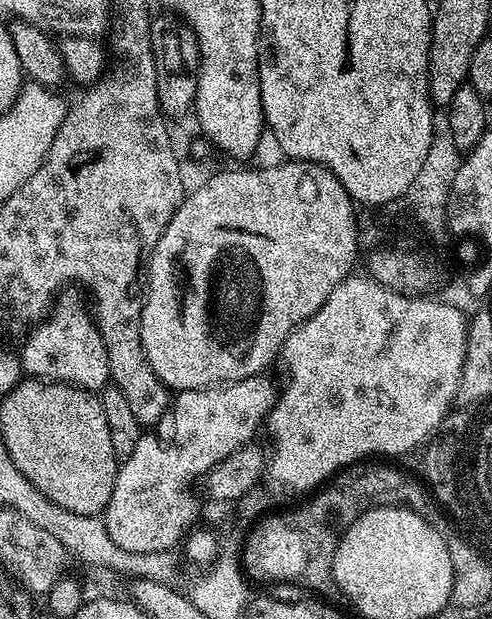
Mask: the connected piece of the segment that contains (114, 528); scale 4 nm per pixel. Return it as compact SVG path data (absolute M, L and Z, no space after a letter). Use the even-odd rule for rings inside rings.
M257 375L255 377L247 377L241 381L230 381L223 385L209 387L206 389L181 389L171 398L168 411L159 425L155 426L154 432L141 432L138 444L134 447L132 454L123 458L119 462L116 470L116 478L114 479L114 491L110 495L110 503L104 508L102 520L106 531L110 531L110 539L114 539L114 543L118 543L118 547L122 547L122 551L138 551L139 553L167 553L175 550L175 545L185 540L186 534L197 524L196 516L200 513L199 496L192 497L192 484L199 482L204 474L209 473L211 469L218 463L222 463L222 459L226 459L226 455L230 455L234 451L238 451L242 446L249 444L253 440L252 437L256 433L256 428L263 426L268 419L268 413L274 407L278 396L278 385L268 378L268 375Z

